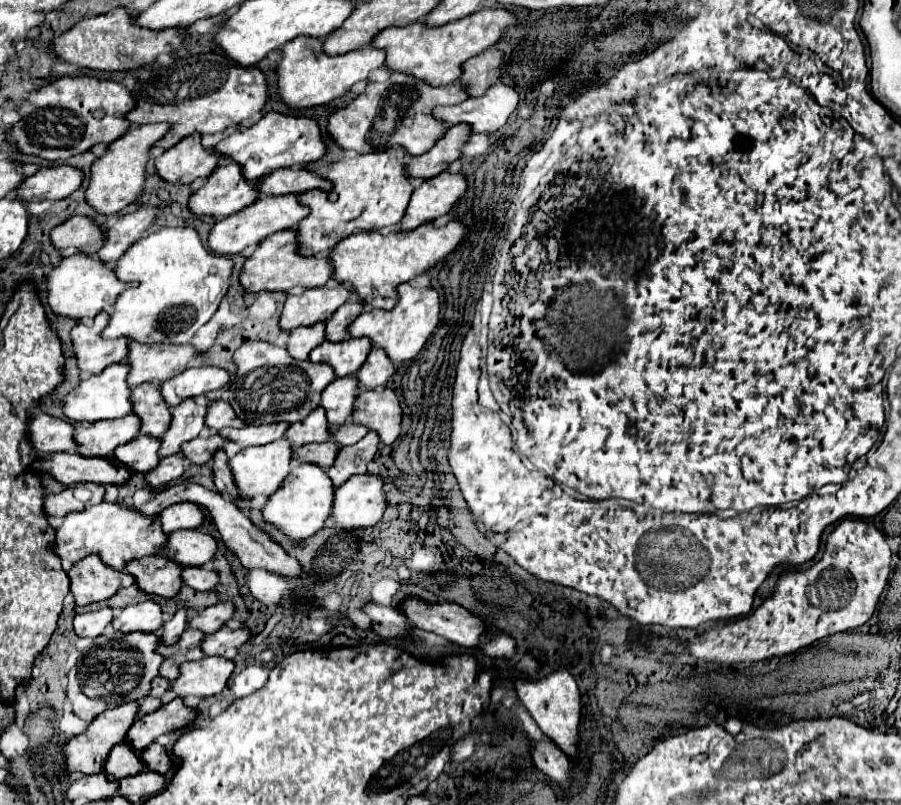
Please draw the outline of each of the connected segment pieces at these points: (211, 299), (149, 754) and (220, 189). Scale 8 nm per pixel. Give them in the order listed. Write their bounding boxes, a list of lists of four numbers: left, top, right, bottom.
[[104,227,232,343],[142,743,174,773],[190,163,258,217]]

